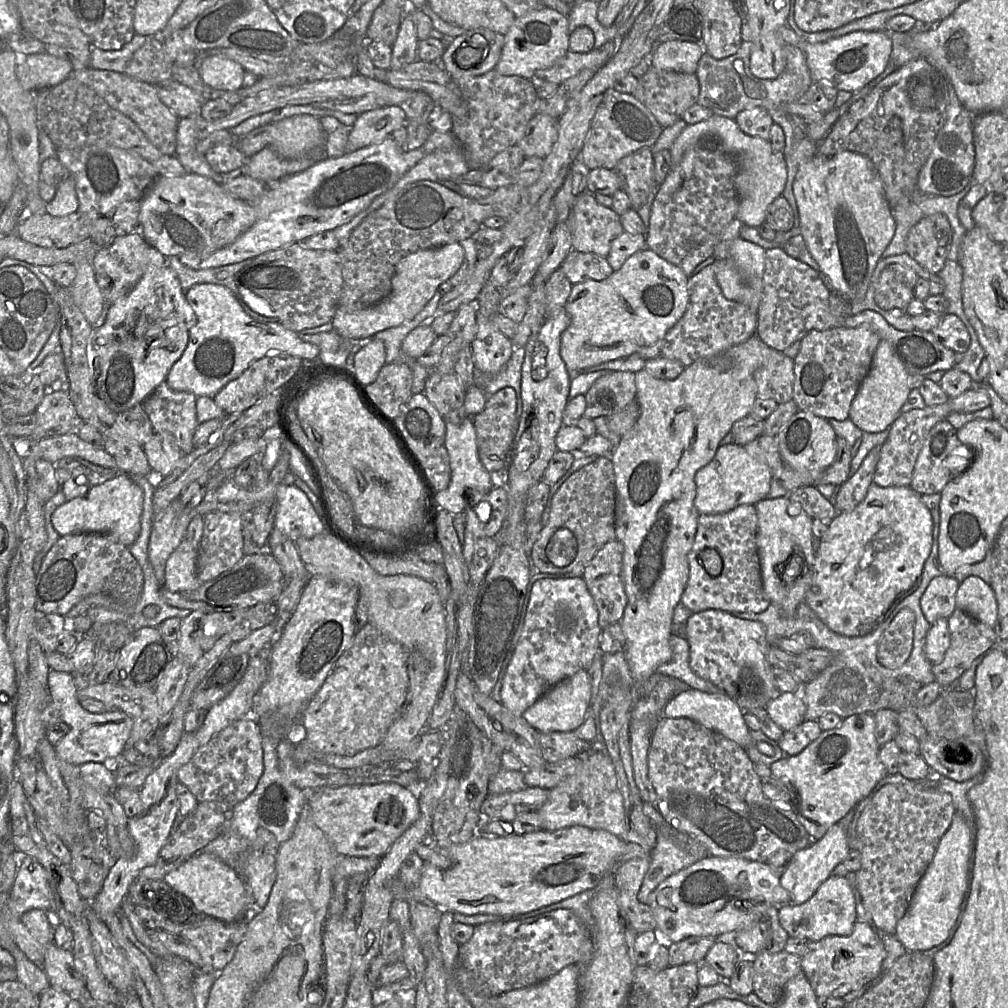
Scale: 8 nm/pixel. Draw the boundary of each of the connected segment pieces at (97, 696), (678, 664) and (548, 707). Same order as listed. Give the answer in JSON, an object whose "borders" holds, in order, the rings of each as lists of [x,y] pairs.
{"borders":[[[[109,679],[101,684],[91,685],[84,689],[77,688],[77,697],[92,698],[127,713],[134,721],[128,741],[118,757],[118,764],[137,763],[144,759],[144,755],[136,750],[135,744],[139,740],[151,737],[161,725],[161,711],[154,689],[126,688]]],[[[672,634],[669,643],[672,658],[658,668],[658,673],[680,679],[693,689],[712,694],[724,694],[719,687],[699,677],[691,669],[689,664],[690,648],[686,639]]],[[[583,669],[547,691],[524,711],[522,718],[538,732],[573,732],[585,721],[590,705],[591,685],[588,671]]]]}

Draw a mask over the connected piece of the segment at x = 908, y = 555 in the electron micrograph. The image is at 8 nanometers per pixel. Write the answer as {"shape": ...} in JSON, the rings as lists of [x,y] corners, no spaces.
{"shape":[[[872,483],[864,499],[850,512],[838,513],[829,523],[828,531],[820,539],[815,551],[815,561],[811,570],[811,584],[806,592],[805,603],[815,612],[818,618],[832,631],[848,636],[859,637],[874,631],[893,612],[896,606],[912,594],[920,585],[925,561],[930,555],[933,544],[933,519],[930,510],[921,500],[921,494],[910,486],[881,487]]]}

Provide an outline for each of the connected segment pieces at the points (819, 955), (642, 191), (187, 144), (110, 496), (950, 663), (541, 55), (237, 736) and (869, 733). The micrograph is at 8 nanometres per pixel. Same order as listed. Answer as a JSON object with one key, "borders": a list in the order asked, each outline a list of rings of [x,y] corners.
{"borders":[[[[857,920],[849,936],[831,935],[817,942],[809,942],[806,953],[801,957],[801,967],[817,997],[843,998],[877,977],[885,957],[886,950],[877,930],[872,929],[868,923]]],[[[641,148],[622,158],[614,168],[622,181],[621,189],[626,192],[636,211],[643,206],[658,185],[655,181],[654,155],[651,148]]],[[[195,115],[179,118],[175,156],[189,173],[195,173],[216,181],[222,176],[208,164],[205,155],[196,149],[197,136],[201,132]]],[[[126,475],[115,476],[104,483],[92,485],[89,491],[80,497],[66,500],[52,514],[52,523],[60,536],[80,533],[106,533],[114,536],[120,543],[129,547],[140,533],[144,494],[142,489]]],[[[959,608],[947,620],[951,635],[950,646],[944,659],[932,666],[935,681],[943,690],[957,682],[977,657],[994,647],[996,639],[994,628]]],[[[549,8],[517,17],[504,35],[504,45],[495,69],[502,75],[533,78],[538,70],[551,67],[569,51],[568,17]]],[[[253,719],[234,721],[201,746],[178,770],[178,780],[199,802],[213,801],[232,808],[256,788],[264,771],[262,732]]],[[[861,713],[842,720],[836,728],[823,730],[820,736],[797,755],[784,757],[770,765],[774,778],[788,781],[796,792],[796,803],[792,806],[798,820],[812,840],[818,841],[829,829],[842,819],[857,803],[868,796],[875,785],[888,774],[879,758],[881,746],[875,736],[874,713]]]]}

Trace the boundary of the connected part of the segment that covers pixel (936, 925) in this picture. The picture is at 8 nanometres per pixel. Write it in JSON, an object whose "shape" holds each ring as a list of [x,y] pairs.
{"shape":[[[955,812],[932,862],[915,889],[907,912],[897,923],[895,936],[907,952],[930,950],[947,940],[960,914],[968,889],[973,854],[971,828],[964,817]]]}

